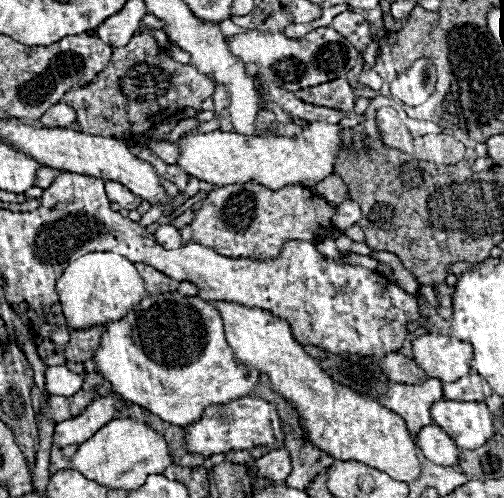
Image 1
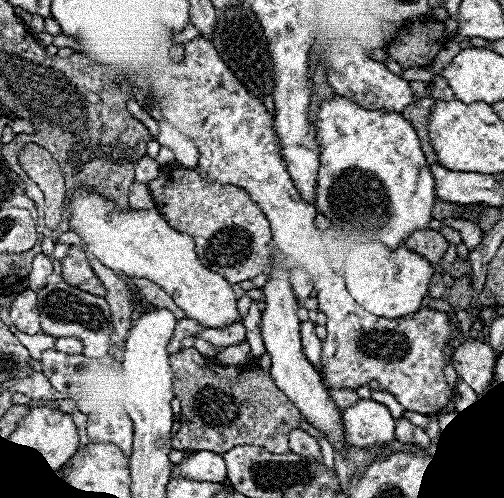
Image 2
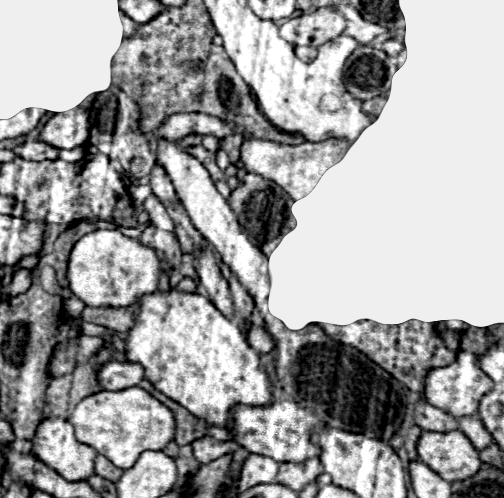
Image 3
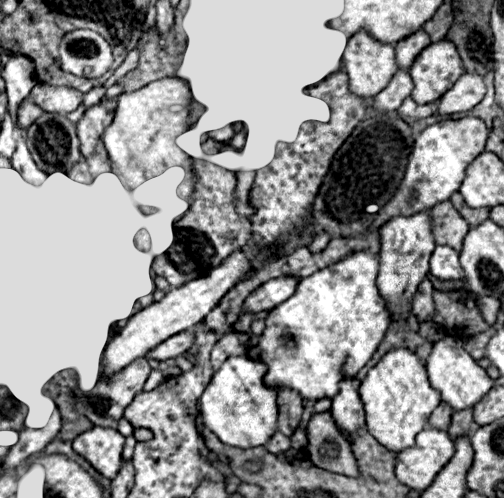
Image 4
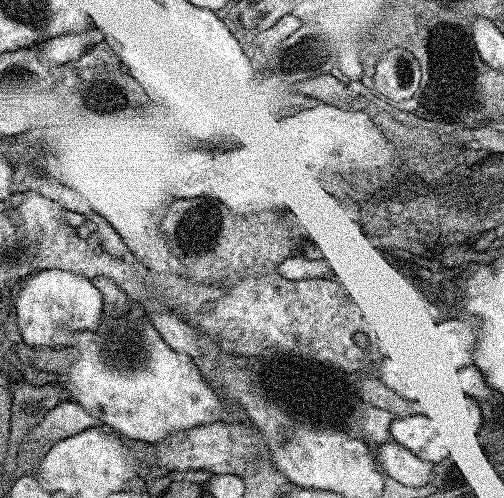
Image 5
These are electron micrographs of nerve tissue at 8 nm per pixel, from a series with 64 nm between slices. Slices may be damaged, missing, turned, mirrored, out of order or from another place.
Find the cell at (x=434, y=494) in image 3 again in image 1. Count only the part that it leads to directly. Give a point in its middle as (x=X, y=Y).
(x=437, y=447)

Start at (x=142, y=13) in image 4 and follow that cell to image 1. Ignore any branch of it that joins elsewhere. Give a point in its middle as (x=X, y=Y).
(x=477, y=80)

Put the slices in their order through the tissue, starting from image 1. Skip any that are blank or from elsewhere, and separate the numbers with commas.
1, 2, 5, 4, 3

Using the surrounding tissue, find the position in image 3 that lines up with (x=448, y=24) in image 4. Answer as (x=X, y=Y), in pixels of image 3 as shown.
(x=495, y=465)

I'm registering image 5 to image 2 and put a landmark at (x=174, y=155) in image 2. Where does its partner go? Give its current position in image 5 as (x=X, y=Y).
(x=303, y=258)

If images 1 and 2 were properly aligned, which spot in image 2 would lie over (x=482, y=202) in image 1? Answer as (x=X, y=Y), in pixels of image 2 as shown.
(x=38, y=96)

